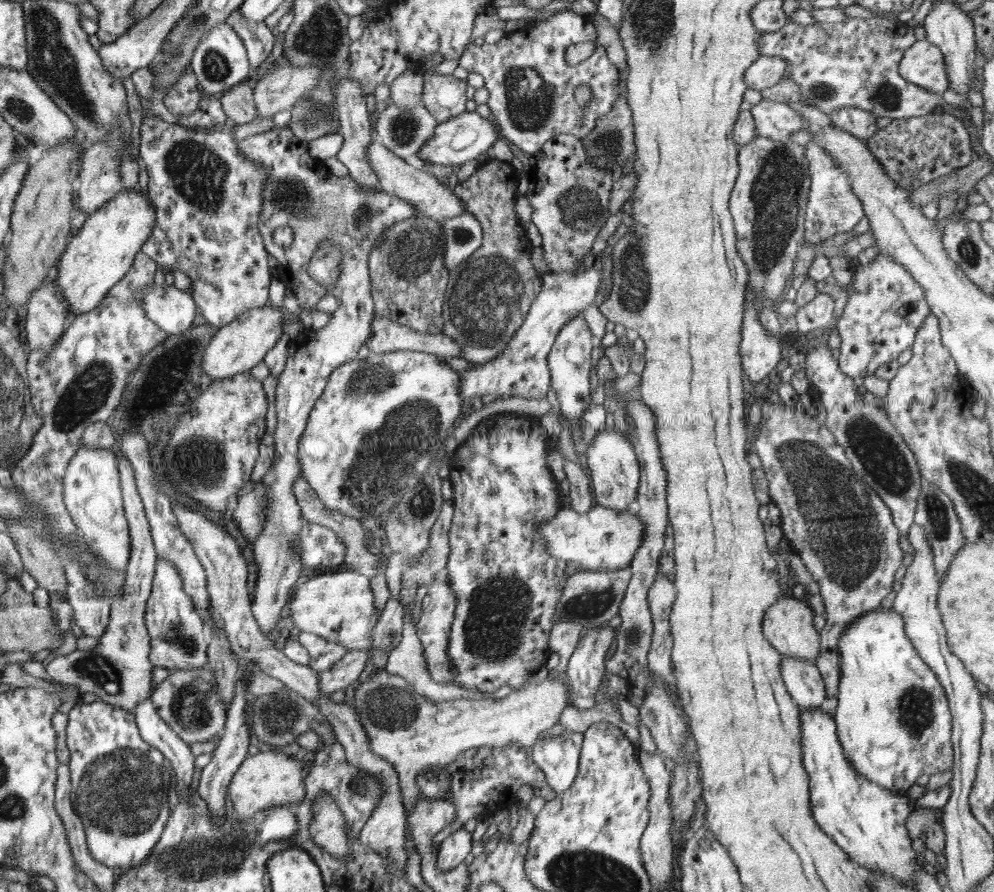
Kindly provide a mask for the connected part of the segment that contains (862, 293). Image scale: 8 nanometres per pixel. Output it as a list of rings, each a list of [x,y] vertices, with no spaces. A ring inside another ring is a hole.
[[[879,249],[873,262],[854,267],[848,295],[836,326],[841,340],[839,369],[850,379],[861,382],[872,376],[880,365],[896,360],[900,352],[913,346],[918,329],[931,311],[918,282]]]

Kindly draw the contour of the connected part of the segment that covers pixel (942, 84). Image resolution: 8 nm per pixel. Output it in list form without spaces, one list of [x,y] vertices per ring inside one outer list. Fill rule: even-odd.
[[[928,39],[916,41],[899,62],[899,72],[912,84],[925,88],[938,96],[949,87],[942,52]]]

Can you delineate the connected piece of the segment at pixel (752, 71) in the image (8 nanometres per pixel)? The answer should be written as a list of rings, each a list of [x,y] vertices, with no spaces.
[[[760,56],[745,72],[744,80],[748,88],[757,89],[759,92],[764,88],[770,88],[786,76],[787,62],[782,58],[770,58]]]

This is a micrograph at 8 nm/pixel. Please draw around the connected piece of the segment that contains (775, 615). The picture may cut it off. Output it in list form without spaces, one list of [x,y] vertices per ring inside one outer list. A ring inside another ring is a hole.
[[[782,595],[772,606],[768,607],[763,616],[764,636],[782,657],[809,660],[812,664],[816,664],[821,644],[819,630],[813,625],[814,615],[808,602],[803,603],[800,599],[787,598]]]

